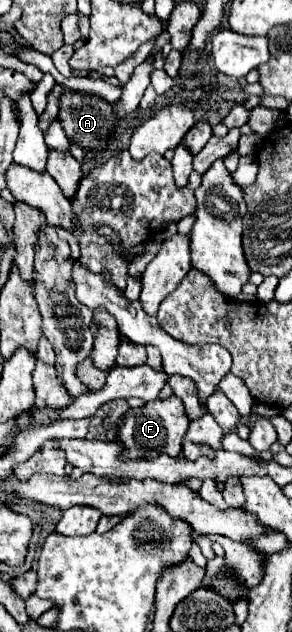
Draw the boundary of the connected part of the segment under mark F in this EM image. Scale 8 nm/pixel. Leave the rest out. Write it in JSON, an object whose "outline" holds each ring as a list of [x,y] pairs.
{"outline":[[[171,396],[167,400],[155,400],[145,404],[143,408],[129,410],[119,430],[119,442],[127,448],[123,452],[123,458],[155,458],[159,454],[175,458],[181,454],[181,444],[187,428],[187,412],[183,412],[183,402],[177,396]]]}

